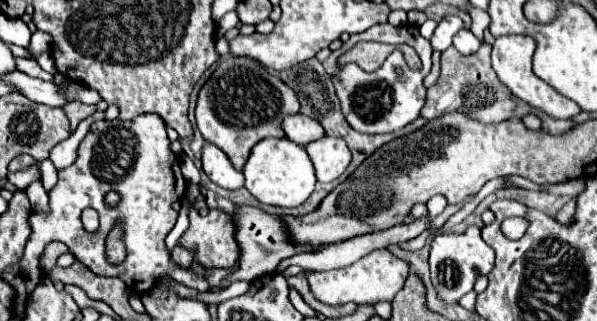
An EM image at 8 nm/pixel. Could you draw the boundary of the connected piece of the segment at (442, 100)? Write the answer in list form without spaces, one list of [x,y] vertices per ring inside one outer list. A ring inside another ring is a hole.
[[[486,42],[472,56],[460,56],[458,50],[454,50],[454,48],[448,48],[446,52],[442,52],[440,78],[434,86],[428,88],[426,104],[420,112],[420,116],[426,120],[434,120],[448,112],[464,112],[466,116],[470,116],[472,120],[478,120],[482,124],[500,124],[510,118],[524,118],[526,114],[536,114],[542,120],[542,130],[548,134],[554,134],[554,136],[566,134],[568,130],[572,130],[576,126],[576,122],[572,122],[572,120],[550,118],[550,116],[542,114],[540,110],[526,106],[526,102],[514,98],[514,94],[510,94],[510,90],[506,90],[506,86],[494,74],[492,66],[490,66],[490,44],[486,44]]]

